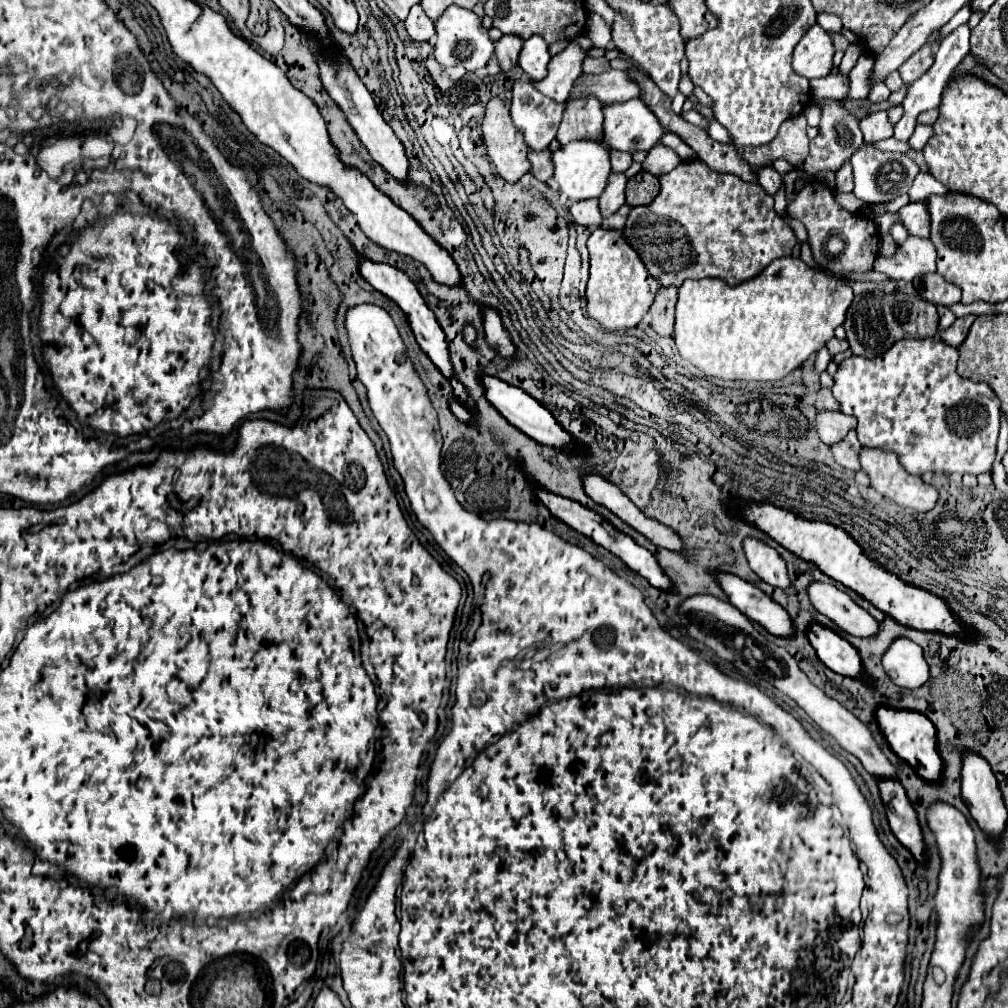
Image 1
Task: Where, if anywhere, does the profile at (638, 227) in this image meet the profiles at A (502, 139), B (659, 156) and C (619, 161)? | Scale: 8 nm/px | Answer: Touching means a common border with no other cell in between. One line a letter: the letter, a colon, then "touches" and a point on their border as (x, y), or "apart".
A: apart
B: touches (669, 171)
C: apart

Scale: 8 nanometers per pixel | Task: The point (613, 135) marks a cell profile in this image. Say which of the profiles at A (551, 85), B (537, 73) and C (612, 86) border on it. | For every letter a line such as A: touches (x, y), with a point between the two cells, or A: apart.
A: apart
B: apart
C: touches (623, 101)

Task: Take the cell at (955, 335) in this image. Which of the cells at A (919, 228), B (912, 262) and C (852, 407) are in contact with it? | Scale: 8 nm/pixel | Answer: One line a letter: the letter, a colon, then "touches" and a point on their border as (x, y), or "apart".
A: apart
B: apart
C: touches (946, 342)

